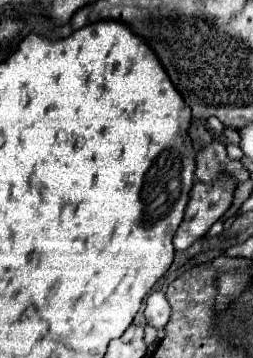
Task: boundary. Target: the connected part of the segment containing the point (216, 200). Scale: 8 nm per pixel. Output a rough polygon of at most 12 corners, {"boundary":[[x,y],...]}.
{"boundary":[[234,179],[194,183],[174,235],[188,249],[232,205]]}

